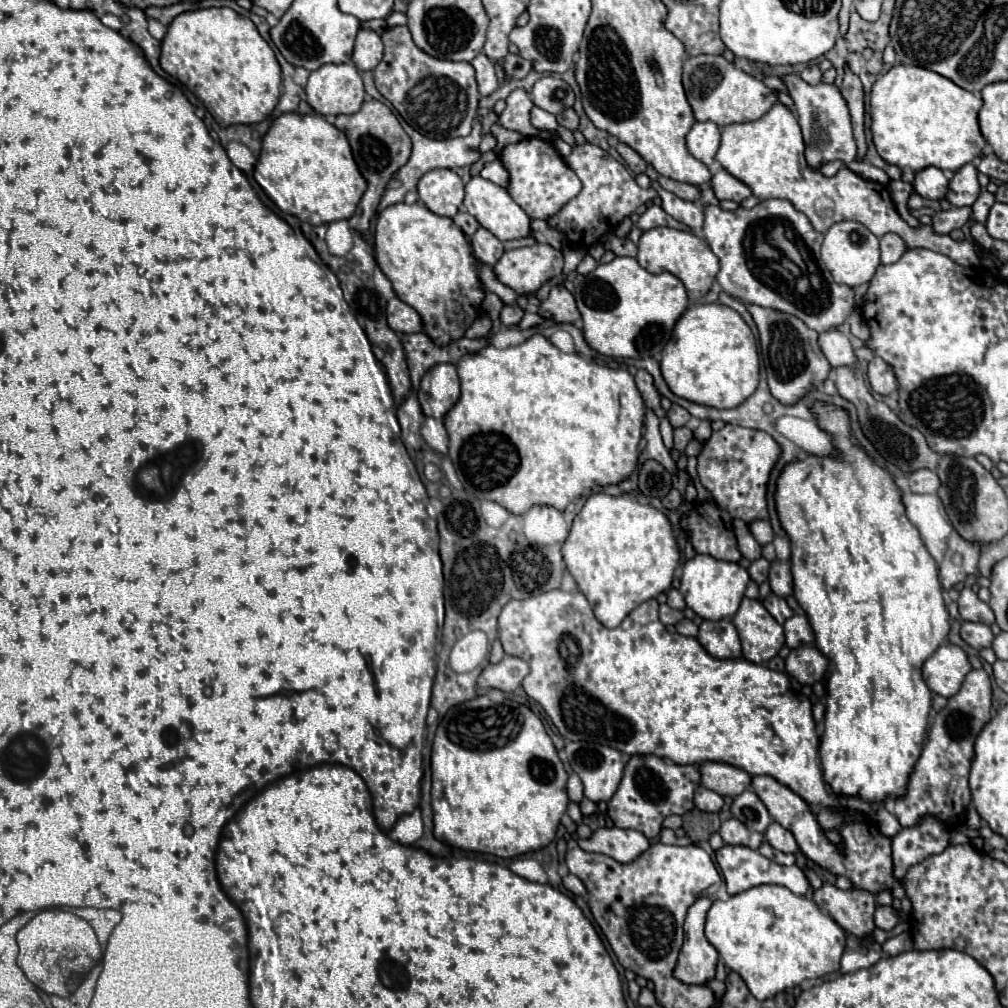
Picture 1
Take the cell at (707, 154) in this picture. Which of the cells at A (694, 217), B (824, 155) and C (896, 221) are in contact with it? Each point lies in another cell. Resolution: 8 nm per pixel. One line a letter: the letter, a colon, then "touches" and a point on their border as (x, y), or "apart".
A: apart
B: apart
C: touches (719, 143)

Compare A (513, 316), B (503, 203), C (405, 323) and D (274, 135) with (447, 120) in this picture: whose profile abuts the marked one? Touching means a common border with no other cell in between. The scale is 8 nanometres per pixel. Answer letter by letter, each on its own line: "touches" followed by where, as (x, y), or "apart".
A: apart
B: apart
C: apart
D: apart

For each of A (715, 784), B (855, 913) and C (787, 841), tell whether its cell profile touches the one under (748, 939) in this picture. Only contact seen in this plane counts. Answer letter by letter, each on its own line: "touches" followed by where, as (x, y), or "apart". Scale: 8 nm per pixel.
A: apart
B: touches (828, 914)
C: apart

